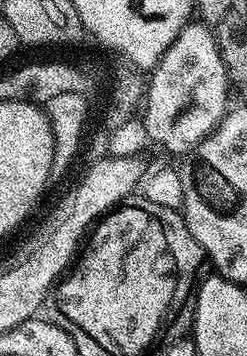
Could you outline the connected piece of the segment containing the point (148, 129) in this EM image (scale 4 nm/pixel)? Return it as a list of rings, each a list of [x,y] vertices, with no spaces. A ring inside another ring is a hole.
[[[192,20],[178,32],[174,44],[151,71],[152,79],[146,82],[142,123],[149,143],[157,142],[172,154],[187,155],[220,125],[230,107],[224,102],[224,71],[219,55],[220,45],[211,25]]]

